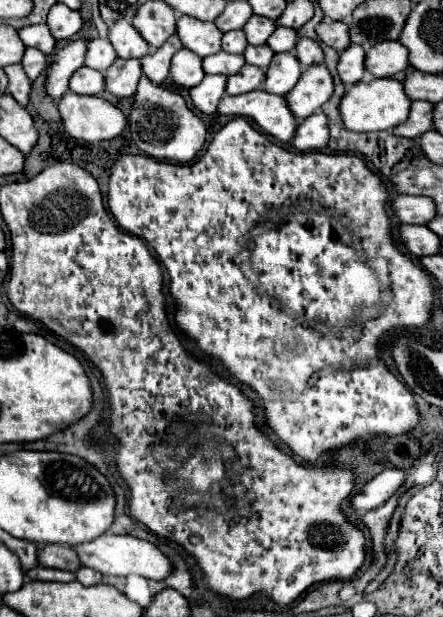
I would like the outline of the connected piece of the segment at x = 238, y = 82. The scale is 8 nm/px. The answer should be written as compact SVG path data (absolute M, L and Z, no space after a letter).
M245 64L237 74L227 78L227 86L225 92L229 96L239 96L239 94L247 94L251 90L257 90L265 80L265 72L261 68L253 68L251 64Z

